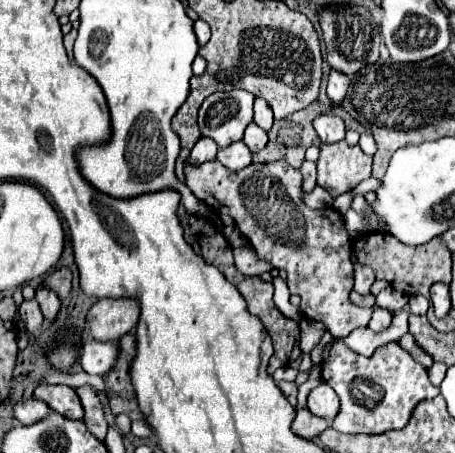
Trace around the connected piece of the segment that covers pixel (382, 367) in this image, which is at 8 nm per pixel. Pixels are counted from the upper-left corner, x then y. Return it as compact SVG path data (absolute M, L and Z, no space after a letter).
M335 341L329 349L329 359L321 365L321 377L341 399L339 413L331 423L331 427L339 433L379 435L391 429L403 429L417 403L439 393L439 387L429 381L427 369L397 343L379 347L373 357L367 359L351 351L343 341Z

